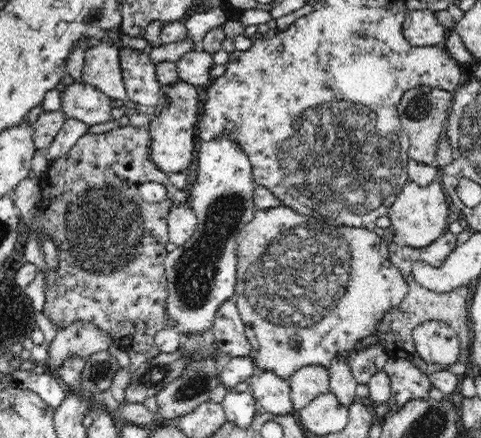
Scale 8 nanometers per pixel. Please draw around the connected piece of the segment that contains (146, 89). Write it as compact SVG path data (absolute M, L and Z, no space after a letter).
M125 47L119 50L119 56L127 100L143 108L158 106L165 95L150 54Z

